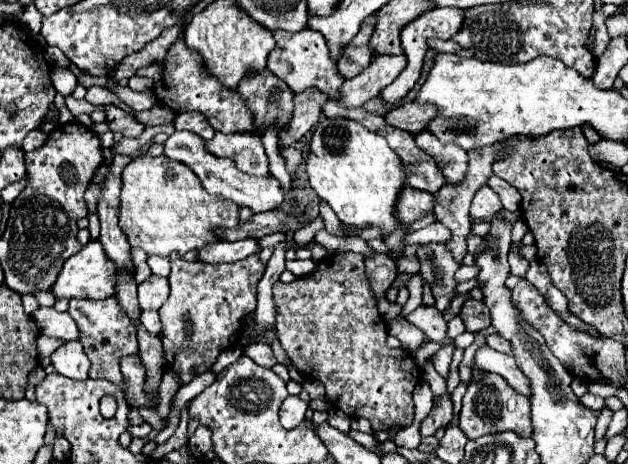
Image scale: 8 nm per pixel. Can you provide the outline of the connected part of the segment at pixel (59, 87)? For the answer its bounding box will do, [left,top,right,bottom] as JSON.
[50,67,78,95]

